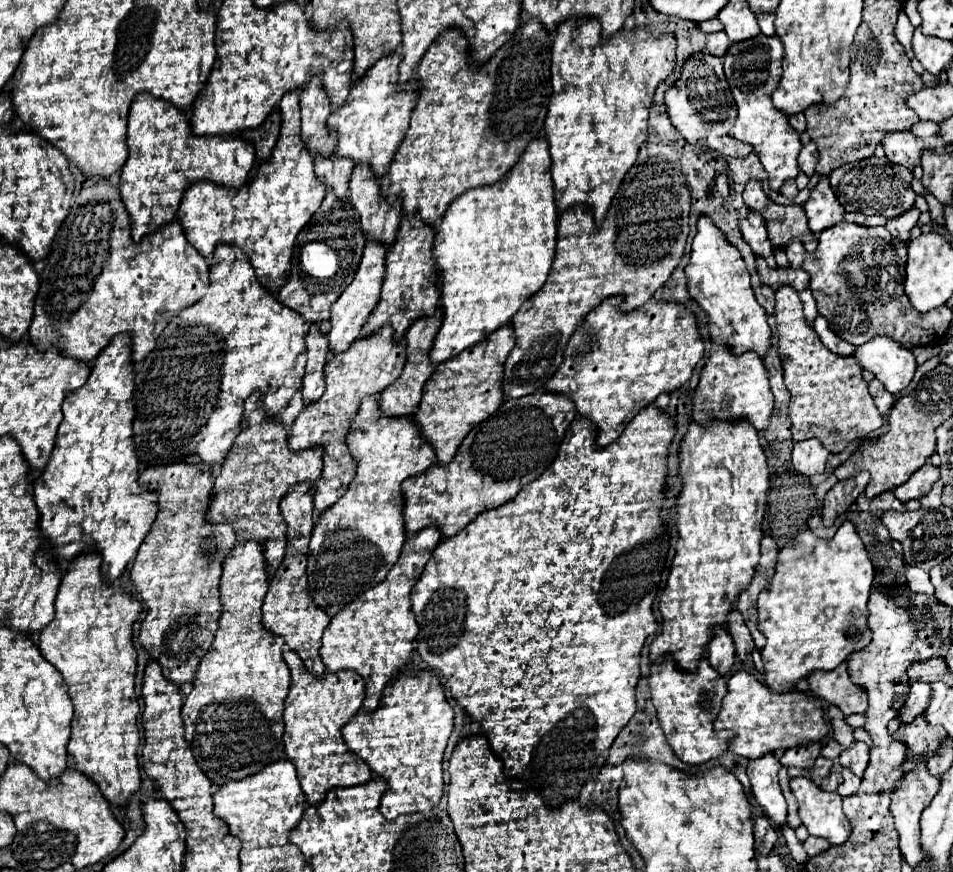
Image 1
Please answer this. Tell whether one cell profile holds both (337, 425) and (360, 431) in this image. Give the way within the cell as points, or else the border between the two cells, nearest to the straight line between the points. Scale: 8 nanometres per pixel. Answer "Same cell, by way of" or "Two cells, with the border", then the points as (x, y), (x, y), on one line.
Two cells, with the border (348, 485), (356, 473), (356, 463), (346, 446), (346, 436), (349, 432), (352, 418), (357, 414), (363, 399), (370, 396), (378, 396)

